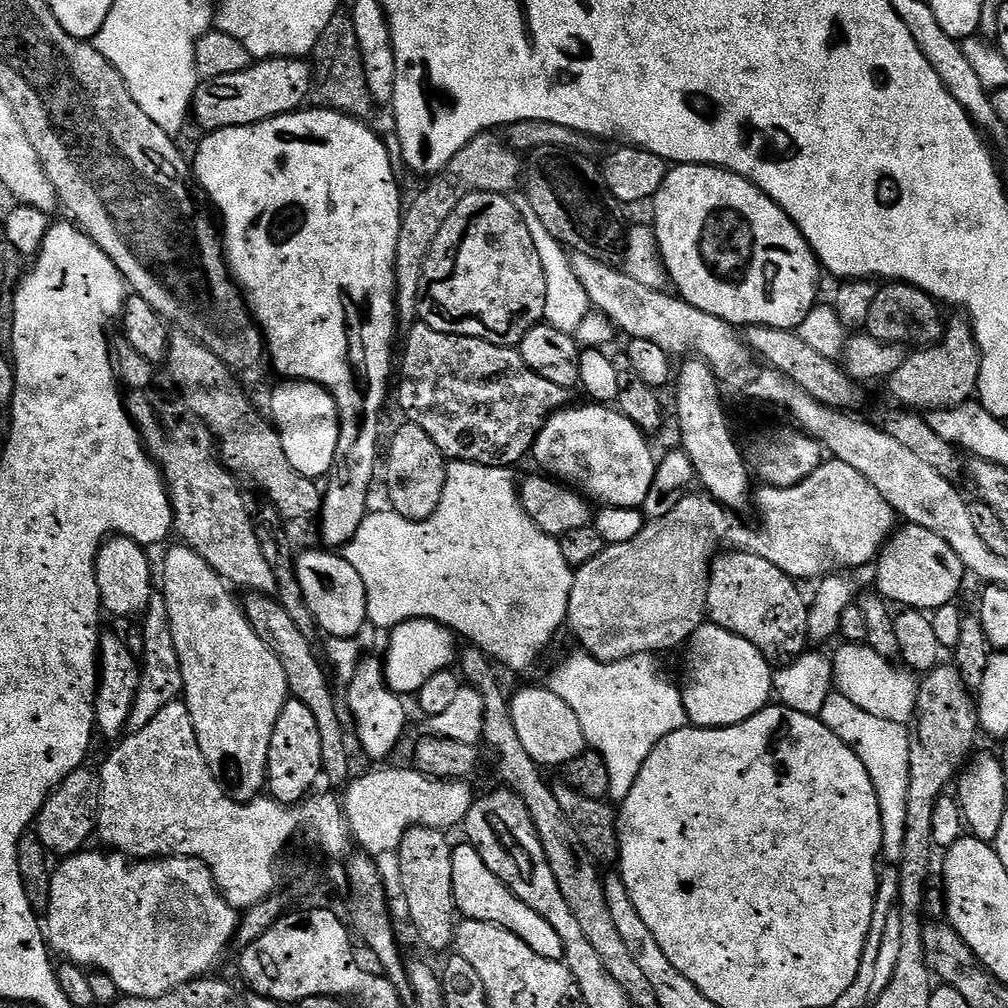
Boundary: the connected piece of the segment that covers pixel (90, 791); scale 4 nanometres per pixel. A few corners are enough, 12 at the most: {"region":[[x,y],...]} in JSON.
{"region":[[82,766],[49,794],[34,831],[53,857],[93,839],[100,777]]}

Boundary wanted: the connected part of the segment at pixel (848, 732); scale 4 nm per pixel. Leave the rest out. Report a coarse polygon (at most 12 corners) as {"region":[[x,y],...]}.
{"region":[[837,691],[818,718],[858,754],[882,814],[883,855],[906,842],[912,736]]}

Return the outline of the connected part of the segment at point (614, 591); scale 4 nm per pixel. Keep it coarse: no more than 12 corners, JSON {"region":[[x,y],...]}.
{"region":[[833,458],[756,496],[685,494],[575,569],[566,628],[609,664],[687,645],[718,552],[797,582],[875,561],[898,520]]}

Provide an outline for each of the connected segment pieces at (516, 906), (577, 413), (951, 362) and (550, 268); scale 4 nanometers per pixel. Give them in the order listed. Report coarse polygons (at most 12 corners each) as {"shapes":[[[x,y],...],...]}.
{"shapes":[[[457,845],[452,885],[463,919],[490,922],[539,957],[563,961],[550,922]],[[623,411],[549,416],[532,448],[549,477],[640,508],[658,463]],[[949,327],[887,381],[908,410],[973,399],[982,350],[971,327]],[[522,190],[509,193],[546,276],[545,323],[575,335],[591,311],[565,245]]]}

